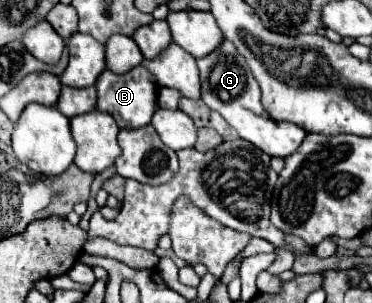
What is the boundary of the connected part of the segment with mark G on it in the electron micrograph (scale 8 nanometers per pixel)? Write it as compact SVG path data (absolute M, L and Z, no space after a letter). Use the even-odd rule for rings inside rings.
M224 39L214 53L196 61L200 71L200 85L202 85L202 101L212 109L218 111L244 141L250 141L270 157L288 157L292 155L306 137L306 131L300 125L288 121L272 121L272 117L264 111L260 103L260 85L250 73L246 59L234 49L234 43Z

